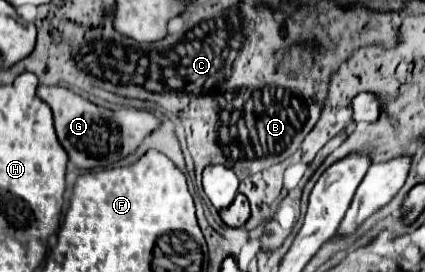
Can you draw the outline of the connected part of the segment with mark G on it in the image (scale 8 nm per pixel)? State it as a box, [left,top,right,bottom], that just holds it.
[37,86,161,168]

